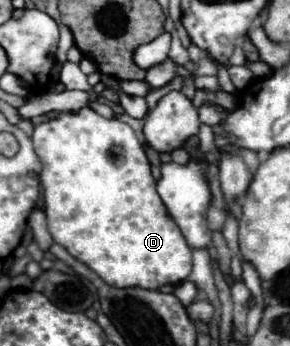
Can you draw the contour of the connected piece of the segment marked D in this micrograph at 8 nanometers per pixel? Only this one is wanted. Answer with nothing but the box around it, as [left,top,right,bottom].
[33,106,191,290]

